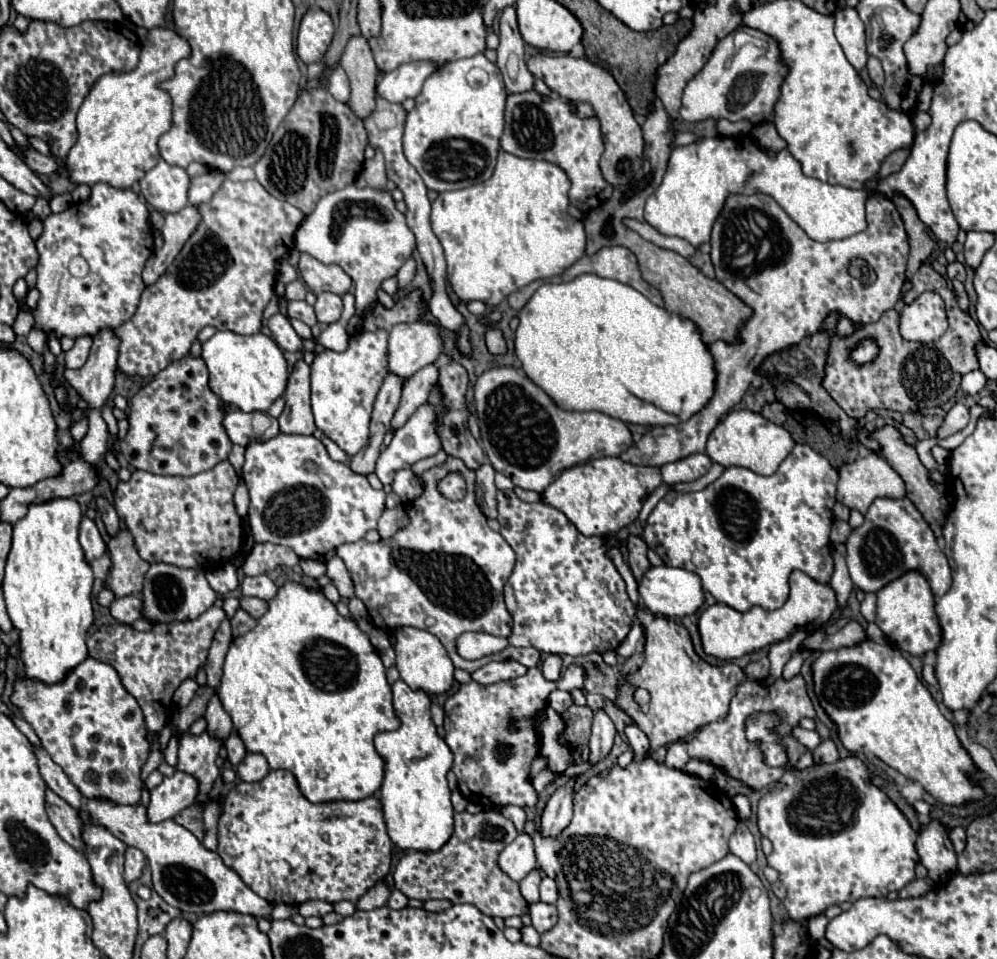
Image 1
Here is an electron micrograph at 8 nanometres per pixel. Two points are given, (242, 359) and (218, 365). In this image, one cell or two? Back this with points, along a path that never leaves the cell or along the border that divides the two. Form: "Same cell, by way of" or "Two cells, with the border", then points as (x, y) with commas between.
Same cell, by way of (218, 364)

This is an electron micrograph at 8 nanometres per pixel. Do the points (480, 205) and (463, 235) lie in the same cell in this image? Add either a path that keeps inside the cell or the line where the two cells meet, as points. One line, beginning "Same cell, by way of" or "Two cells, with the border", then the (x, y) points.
Same cell, by way of (457, 226)

